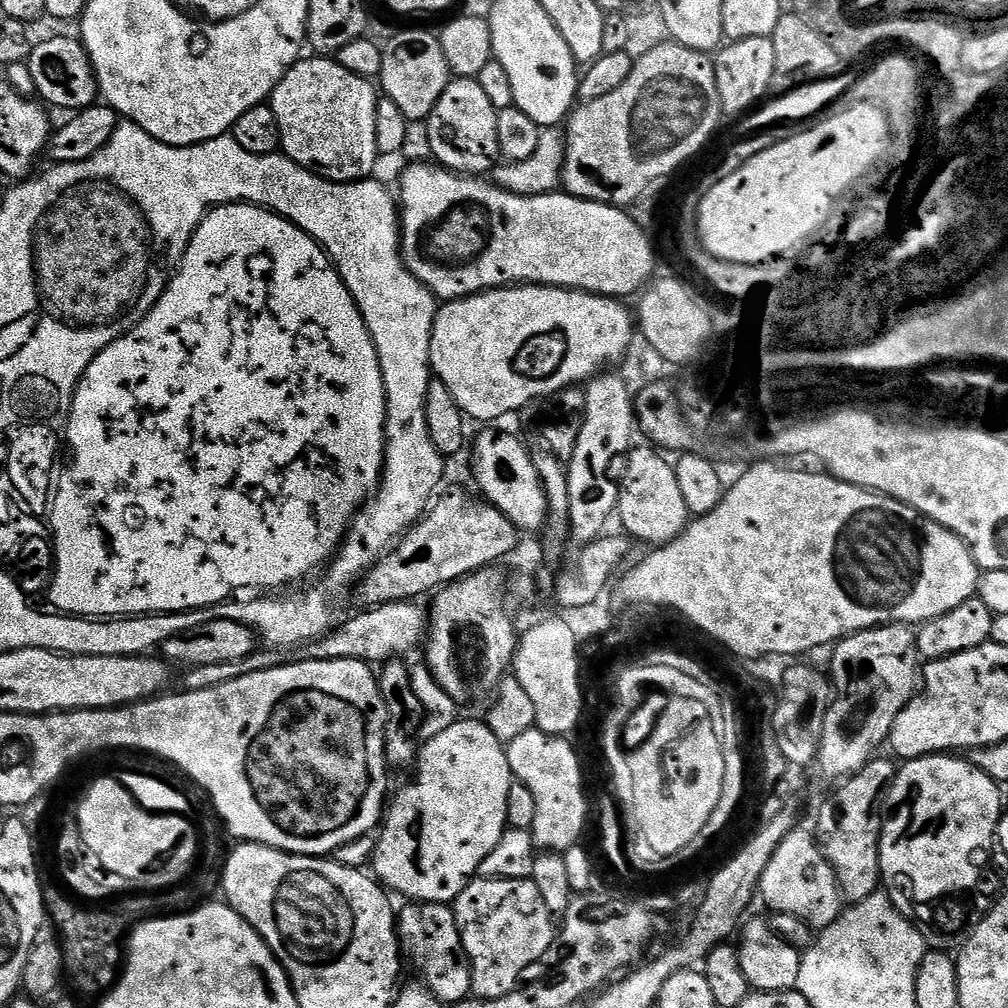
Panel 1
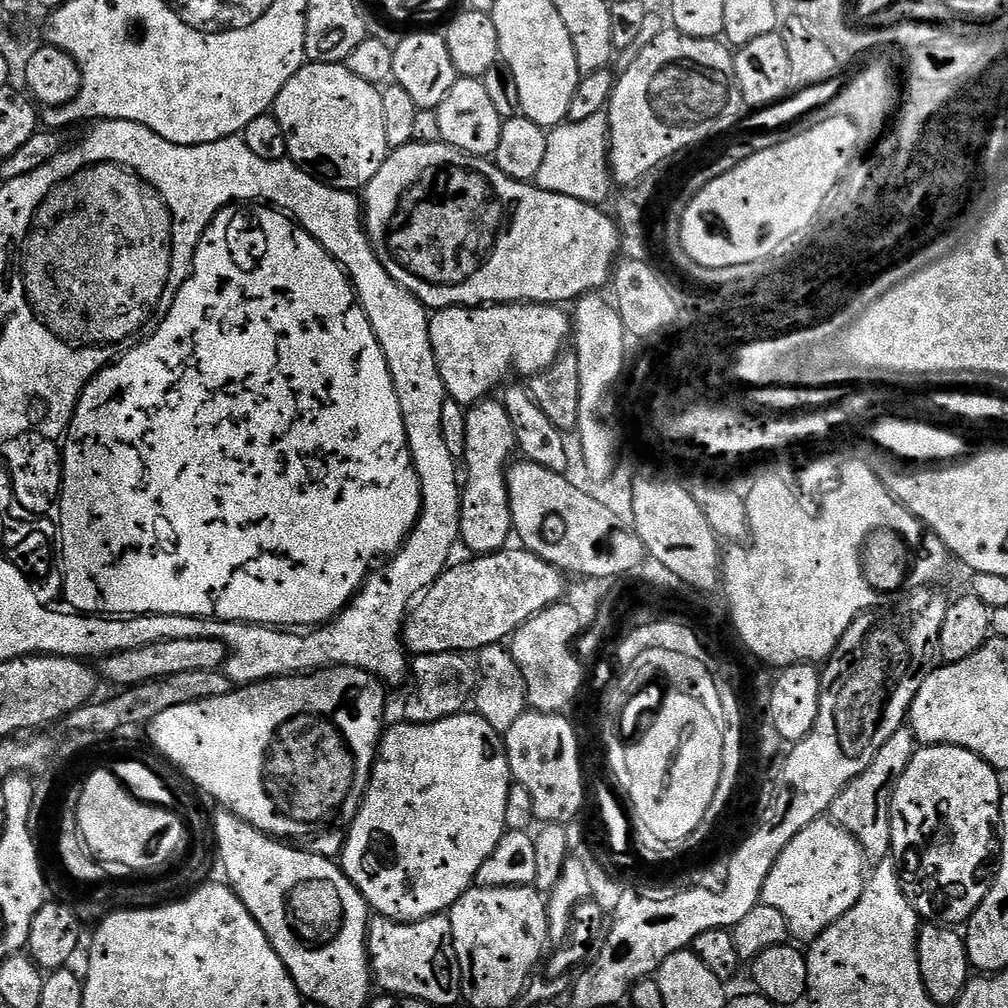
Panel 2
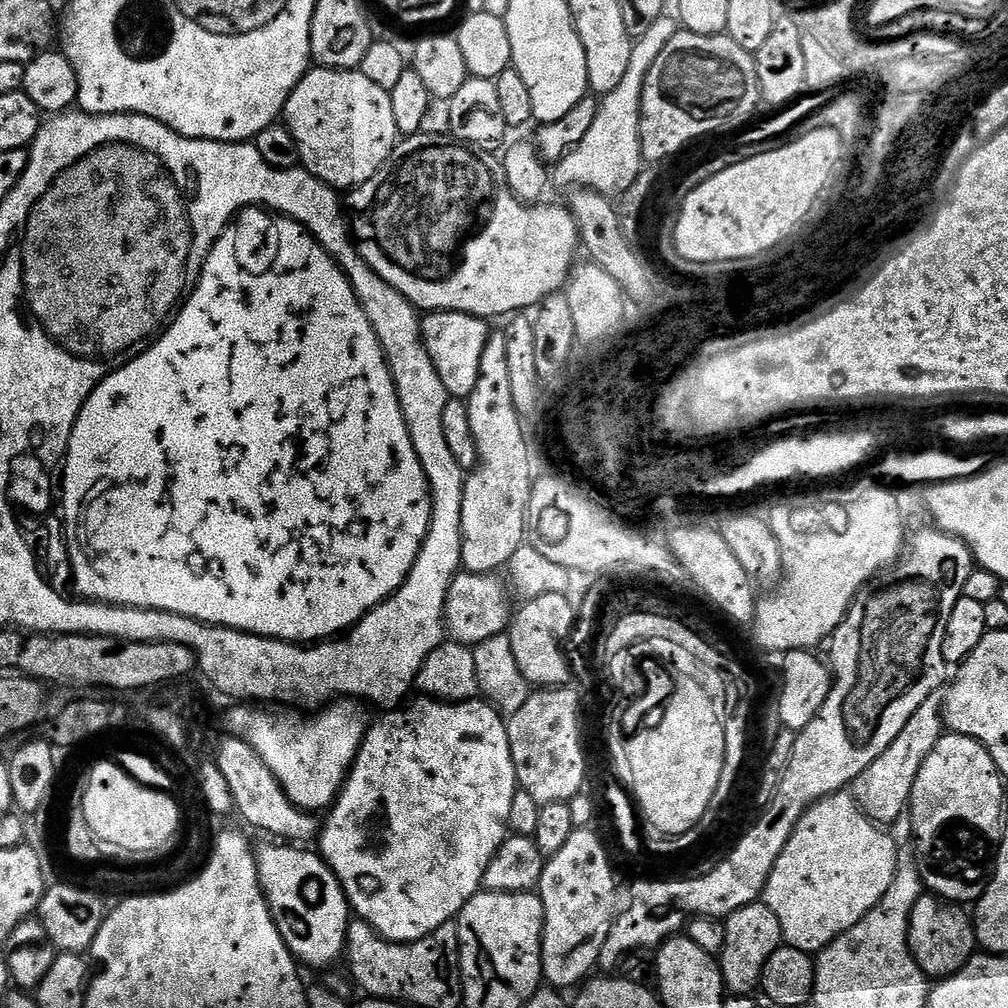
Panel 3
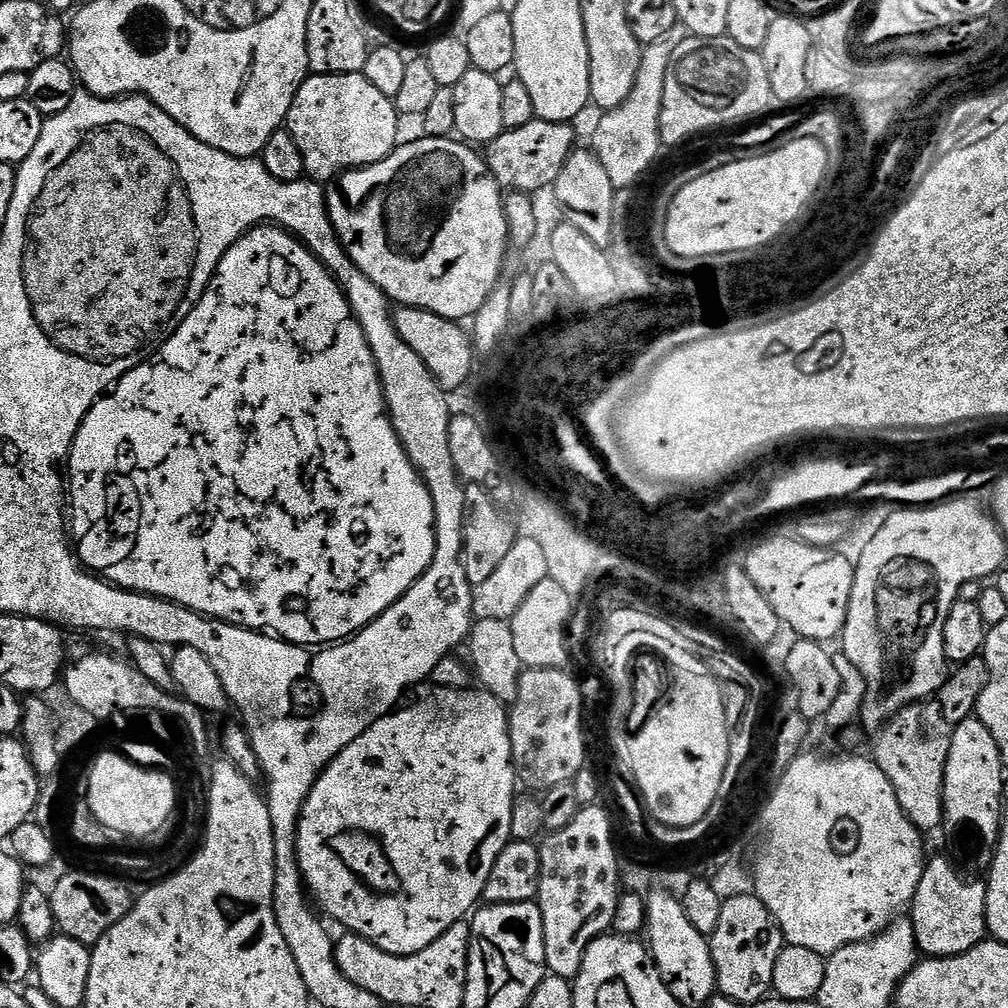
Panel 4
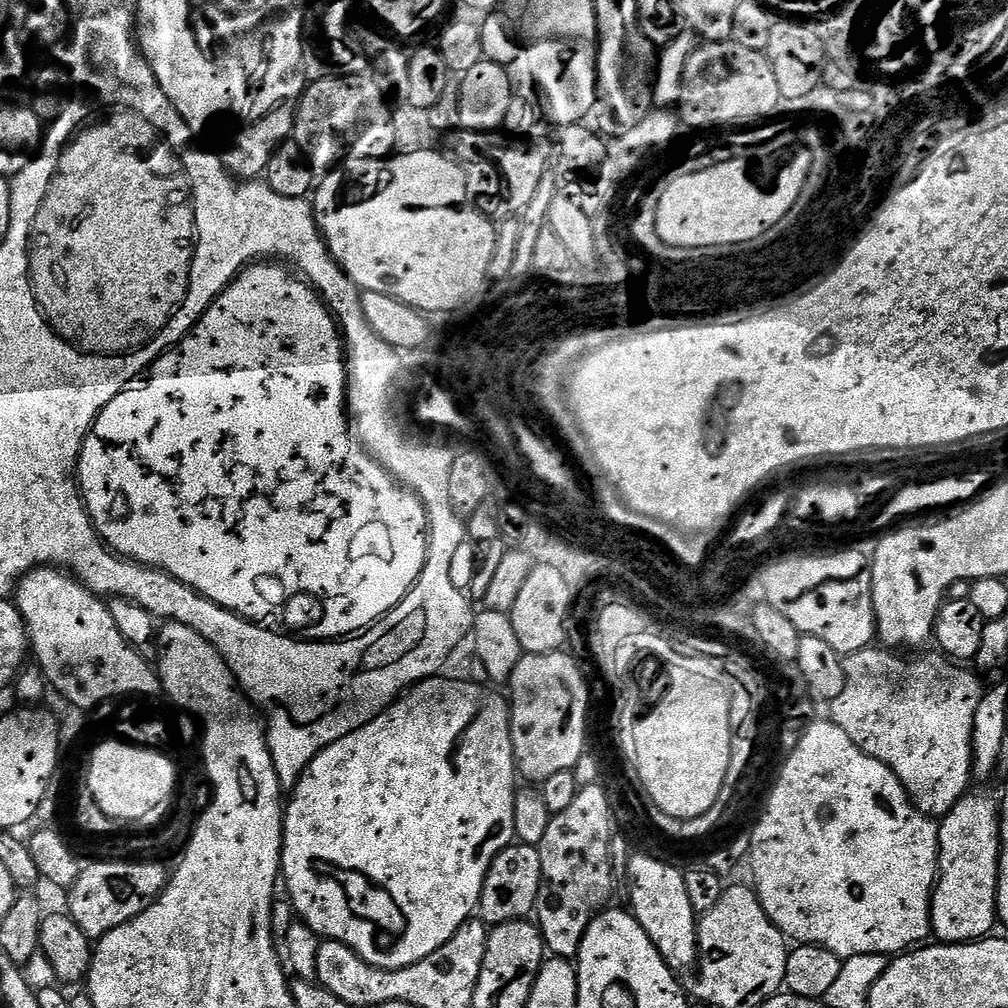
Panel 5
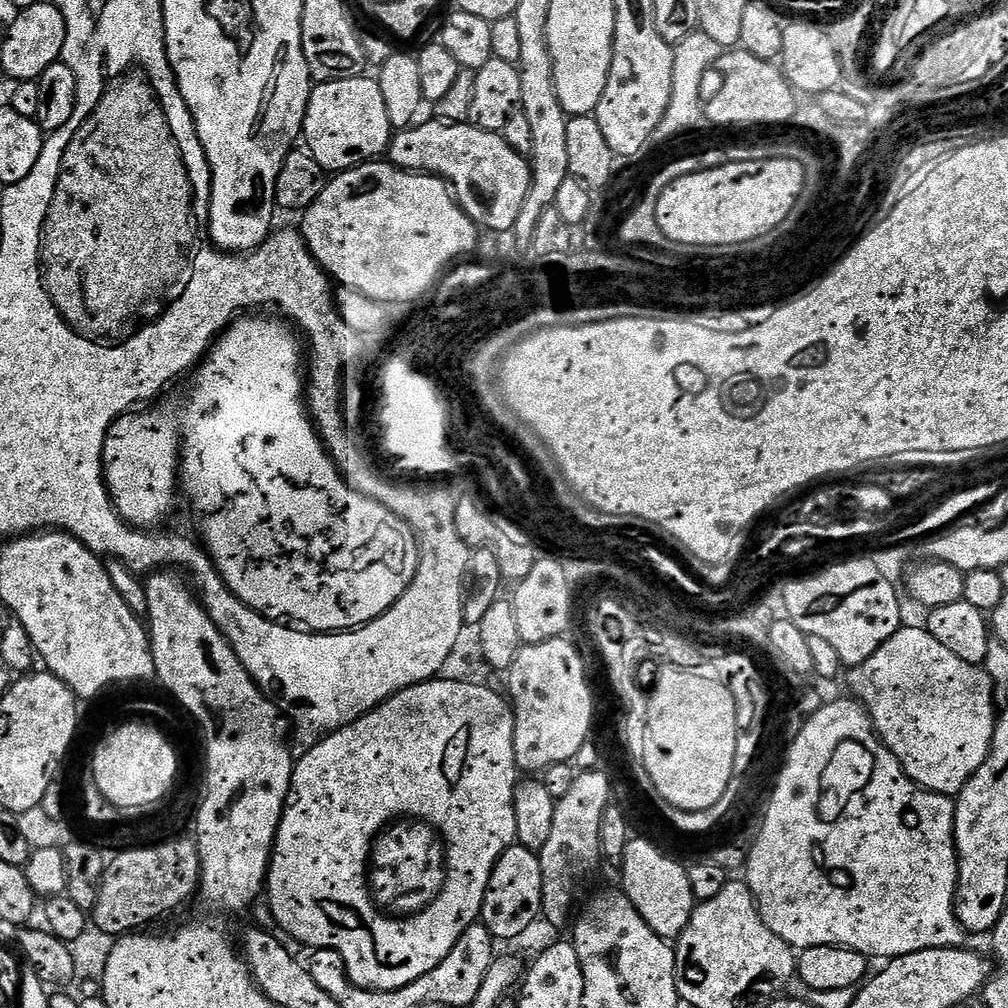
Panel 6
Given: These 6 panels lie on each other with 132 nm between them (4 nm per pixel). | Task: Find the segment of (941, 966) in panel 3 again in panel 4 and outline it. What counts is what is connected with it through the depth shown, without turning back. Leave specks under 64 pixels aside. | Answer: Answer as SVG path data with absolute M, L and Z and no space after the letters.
M944 856L927 861L910 905L917 949L925 957L960 956L983 944L988 936L986 922L987 883L983 879L967 880Z

